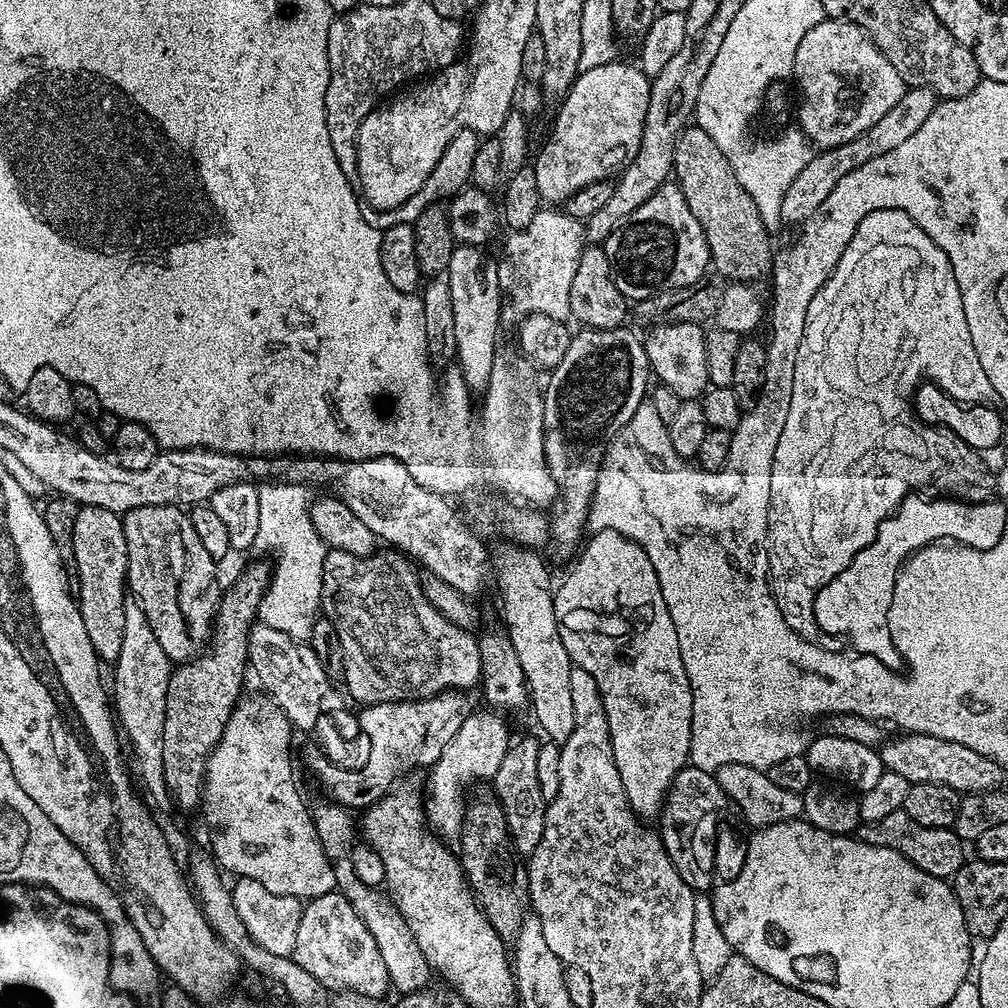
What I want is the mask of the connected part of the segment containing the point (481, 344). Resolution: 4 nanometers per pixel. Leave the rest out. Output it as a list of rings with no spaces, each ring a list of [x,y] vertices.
[[[457,244],[454,254],[450,254],[450,266],[446,273],[446,279],[450,286],[450,296],[454,302],[454,342],[456,343],[455,363],[459,372],[464,375],[464,380],[469,389],[487,389],[492,368],[496,365],[498,353],[496,353],[496,331],[500,328],[502,312],[496,309],[496,304],[484,304],[484,276],[476,276],[476,246],[470,244]]]

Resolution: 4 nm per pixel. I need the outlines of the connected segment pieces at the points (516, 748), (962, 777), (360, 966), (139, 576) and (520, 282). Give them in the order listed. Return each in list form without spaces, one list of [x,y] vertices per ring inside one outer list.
[[[528,736],[509,747],[506,758],[502,758],[502,766],[498,766],[498,774],[492,777],[490,784],[494,786],[494,795],[500,801],[506,814],[508,835],[512,838],[512,846],[520,854],[531,854],[542,842],[542,826],[546,824],[546,802],[542,798],[542,790],[538,786],[538,750],[541,741]]]
[[[909,732],[907,734],[896,734],[891,738],[885,739],[879,745],[878,751],[881,756],[885,769],[901,778],[906,778],[908,784],[917,784],[918,782],[938,782],[938,786],[950,786],[961,794],[970,792],[995,792],[1001,787],[1000,784],[1006,776],[1006,769],[998,762],[994,762],[989,756],[978,754],[978,750],[970,750],[962,746],[962,742],[950,742],[946,738],[934,738],[925,732]]]
[[[338,890],[313,896],[304,904],[291,957],[302,966],[302,970],[314,974],[321,989],[333,988],[336,994],[356,992],[379,998],[390,988],[386,961],[382,958],[382,950],[378,950],[378,942],[370,934],[366,922],[362,922],[358,910]]]
[[[175,504],[162,506],[138,506],[123,513],[124,533],[126,534],[126,552],[128,554],[127,591],[142,606],[154,638],[166,650],[169,660],[187,662],[195,660],[205,651],[214,631],[216,607],[220,605],[222,583],[216,577],[217,561],[206,554],[202,541],[192,525],[191,515],[183,507]]]
[[[541,210],[534,215],[534,220],[526,229],[512,232],[504,244],[504,253],[498,256],[498,282],[506,301],[506,316],[519,321],[525,316],[546,314],[555,320],[567,321],[571,317],[570,285],[574,282],[574,274],[580,265],[580,256],[586,247],[586,228],[579,220],[563,210],[547,212]]]

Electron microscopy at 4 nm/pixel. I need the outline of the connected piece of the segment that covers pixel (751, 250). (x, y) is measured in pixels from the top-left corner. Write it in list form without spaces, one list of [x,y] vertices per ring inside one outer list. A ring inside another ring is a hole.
[[[685,128],[676,139],[672,166],[675,183],[680,185],[686,206],[690,206],[690,214],[698,218],[698,226],[702,226],[702,234],[706,234],[711,267],[728,282],[756,282],[763,272],[764,275],[771,273],[773,237],[763,225],[753,198],[738,182],[726,154],[718,150],[714,138],[701,128]]]

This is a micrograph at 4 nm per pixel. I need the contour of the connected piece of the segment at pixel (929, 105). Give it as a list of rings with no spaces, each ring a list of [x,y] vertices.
[[[908,88],[902,94],[902,98],[898,98],[898,106],[894,106],[883,118],[874,122],[870,130],[858,134],[858,138],[840,144],[837,148],[817,151],[812,160],[799,171],[798,178],[795,178],[783,195],[781,210],[783,223],[788,226],[789,224],[803,225],[805,220],[812,217],[814,210],[818,210],[818,206],[826,202],[826,194],[830,194],[830,190],[834,190],[834,186],[838,186],[838,182],[850,170],[860,168],[866,162],[870,162],[870,158],[876,158],[878,154],[886,154],[886,150],[894,150],[894,146],[906,142],[906,138],[916,133],[918,126],[922,126],[922,122],[930,118],[937,103],[938,97],[933,88]]]

